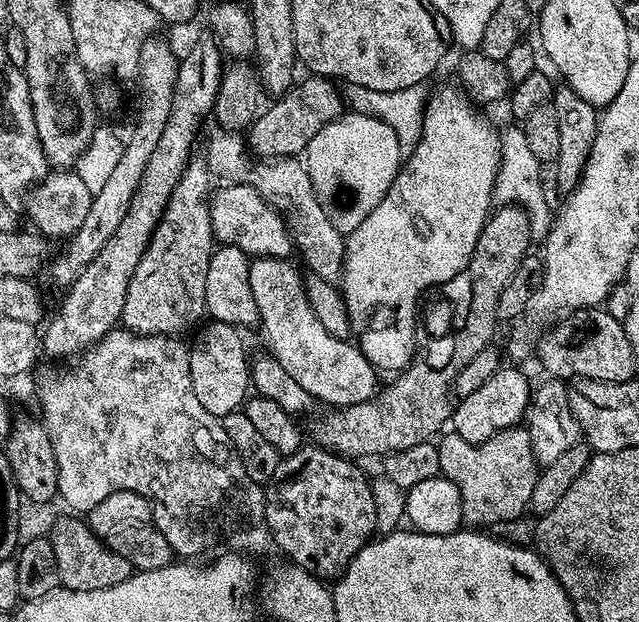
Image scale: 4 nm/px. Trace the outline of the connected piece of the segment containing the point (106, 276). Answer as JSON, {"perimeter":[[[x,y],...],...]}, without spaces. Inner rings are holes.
{"perimeter":[[[210,44],[193,50],[187,58],[184,56],[180,60],[175,94],[171,100],[171,114],[167,117],[165,131],[161,131],[159,145],[143,172],[129,211],[125,211],[125,219],[121,219],[121,227],[117,227],[113,239],[109,239],[109,243],[97,251],[94,259],[83,268],[83,273],[77,275],[75,282],[66,290],[67,298],[63,306],[52,315],[51,322],[50,317],[46,322],[47,330],[41,333],[41,349],[46,356],[48,353],[51,357],[78,358],[120,324],[129,279],[141,261],[141,255],[157,223],[163,218],[165,207],[181,175],[187,169],[187,162],[192,156],[191,143],[199,129],[199,117],[206,113],[208,116],[215,107],[225,61],[218,44]]]}

